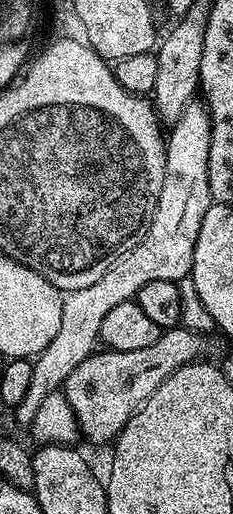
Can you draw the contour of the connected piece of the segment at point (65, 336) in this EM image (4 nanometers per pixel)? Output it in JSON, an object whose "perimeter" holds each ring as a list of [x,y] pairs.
{"perimeter":[[[201,100],[189,101],[184,111],[180,111],[180,119],[172,122],[169,129],[164,141],[166,162],[162,165],[162,186],[159,189],[157,186],[144,232],[115,257],[96,283],[83,289],[69,290],[63,296],[60,329],[52,335],[48,347],[33,358],[31,382],[25,398],[27,402],[40,402],[49,393],[57,393],[65,386],[68,375],[72,375],[72,371],[76,371],[76,367],[95,352],[99,344],[100,323],[104,323],[104,315],[108,315],[116,303],[135,298],[144,283],[153,283],[156,279],[181,282],[189,278],[196,235],[200,233],[200,223],[212,204],[208,187],[210,113]]]}

